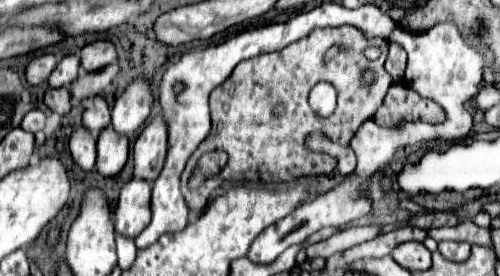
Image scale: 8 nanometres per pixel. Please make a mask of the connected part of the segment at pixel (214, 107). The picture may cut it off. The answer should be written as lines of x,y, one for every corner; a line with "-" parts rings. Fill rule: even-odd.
338,26
338,28
318,28
312,30
310,36
286,46
284,50
278,50
274,54
262,54
250,60
240,62
234,72
230,74
230,78
220,84
218,88
212,90
210,94
210,112
212,112
212,130
208,134
208,138
196,148
196,152
190,156
186,170
182,174
184,178
184,186
188,186
188,180
196,168
196,162
202,154
212,152
212,150
224,150
228,154
228,164
222,172
208,176
198,190
192,190
190,194
184,194
186,204
190,210
198,208
202,210
208,200
212,198
214,190
220,188
228,188
232,186
232,182
236,180
264,180
264,182
288,182
296,176
302,174
316,174
316,172
330,172
332,166
326,166
326,154
314,154
304,146
304,138
310,132
324,132
326,136
330,136
332,142
340,144
340,146
348,146
352,136
356,134
356,130
370,118
374,118
376,110
382,106
384,96
388,92
388,88
392,86
392,76
384,70
384,60
388,56
388,40
382,38
366,38
362,36
362,32
354,26
-
332,46
340,46
340,52
330,60
324,62
324,54
332,48
-
366,46
380,46
382,48
382,58
378,62
372,62
368,58
364,58
364,48
-
362,70
374,70
376,74
376,82
372,86
362,86
360,84
360,72
-
318,82
330,82
336,90
338,90
338,108
332,116
322,118
318,116
310,104
308,104
308,92
318,84
-
278,104
286,106
286,112
282,116
274,116
274,108

